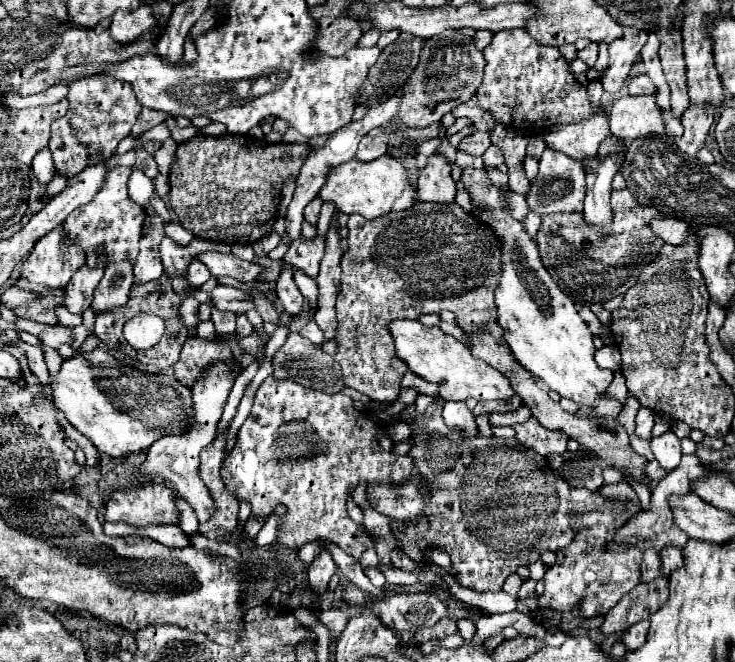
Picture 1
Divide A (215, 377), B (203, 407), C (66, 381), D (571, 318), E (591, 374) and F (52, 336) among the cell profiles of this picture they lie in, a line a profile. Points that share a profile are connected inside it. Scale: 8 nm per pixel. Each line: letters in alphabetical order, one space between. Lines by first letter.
A B
C
D E
F

